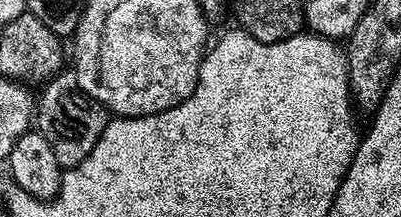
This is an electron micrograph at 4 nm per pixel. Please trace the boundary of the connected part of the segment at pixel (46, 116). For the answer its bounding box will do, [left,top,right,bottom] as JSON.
[37,68,109,168]

